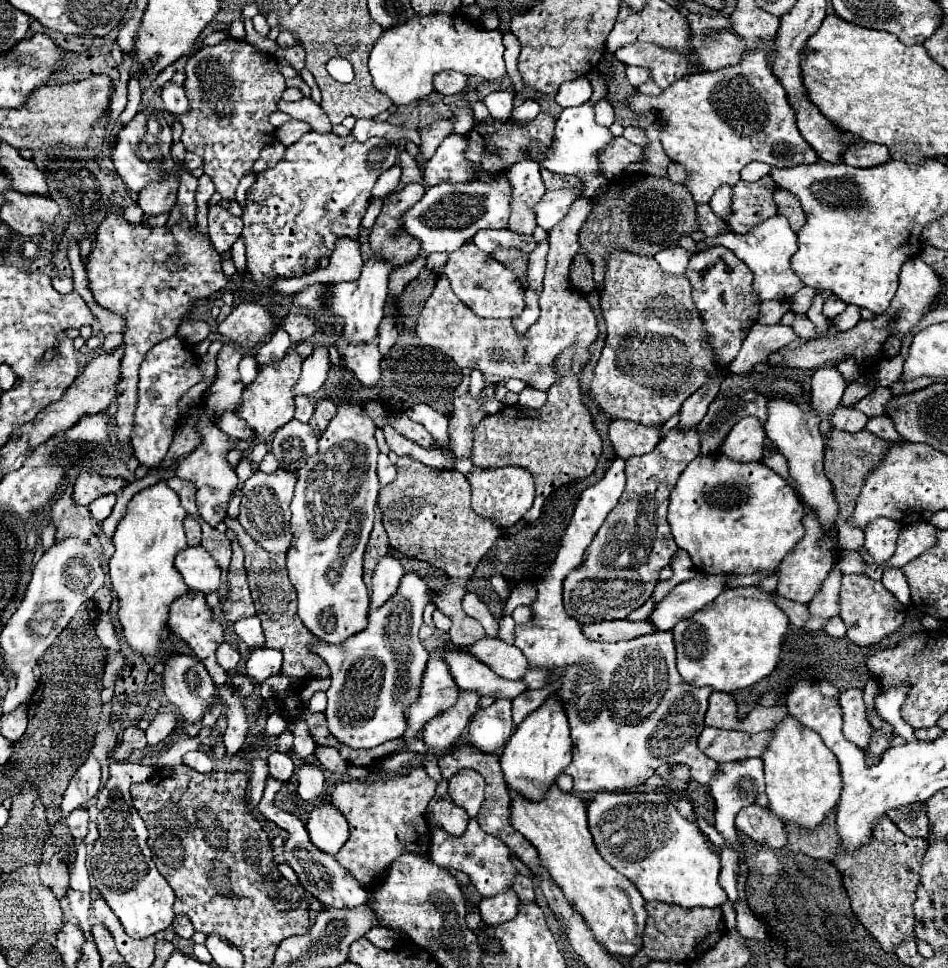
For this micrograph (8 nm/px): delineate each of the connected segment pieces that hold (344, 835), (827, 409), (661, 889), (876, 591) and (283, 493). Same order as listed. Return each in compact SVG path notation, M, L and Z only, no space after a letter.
M332 803L316 807L310 813L306 829L312 843L328 855L336 855L348 841L348 821L346 817L342 817L342 813L338 813L338 809L334 809Z
M836 367L818 369L814 373L814 379L812 379L812 407L818 409L818 413L820 413L822 435L828 429L832 429L828 413L832 413L840 405L840 397L844 393L846 385L848 383L842 379L842 375L838 373Z
M596 793L588 805L588 829L602 859L628 877L644 901L662 901L682 907L720 907L728 897L718 883L720 855L712 851L708 835L698 823L682 817L668 793Z
M850 573L842 575L842 589L840 589L840 617L848 627L848 637L856 645L872 645L880 643L886 635L894 633L904 621L904 607L902 603L884 589L880 581L872 581L866 575Z
M276 469L274 473L256 471L246 479L242 487L242 503L240 503L240 523L242 527L270 553L286 553L290 547L290 501L294 495L296 473Z

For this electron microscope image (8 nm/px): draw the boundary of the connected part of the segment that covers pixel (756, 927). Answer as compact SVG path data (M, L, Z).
M738 901L734 907L736 907L736 915L738 915L738 921L736 921L738 933L740 933L744 939L752 939L752 941L766 943L766 941L768 941L766 927L752 915L752 911L750 911L748 905L746 905L746 901Z

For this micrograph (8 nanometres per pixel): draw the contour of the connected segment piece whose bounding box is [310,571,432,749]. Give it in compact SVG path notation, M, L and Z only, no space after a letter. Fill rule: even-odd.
M416 571L404 573L398 593L386 605L370 611L364 631L352 635L344 645L310 645L332 671L332 685L326 691L326 721L330 733L350 749L370 749L390 739L398 739L406 729L404 709L418 699L420 677L426 669L428 653L418 639L422 611L432 601L432 593Z

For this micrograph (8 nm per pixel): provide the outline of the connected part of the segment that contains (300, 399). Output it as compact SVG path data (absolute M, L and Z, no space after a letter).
M298 396L295 397L295 415L294 418L298 421L304 421L308 423L310 417L314 413L314 404L309 400L307 396Z

